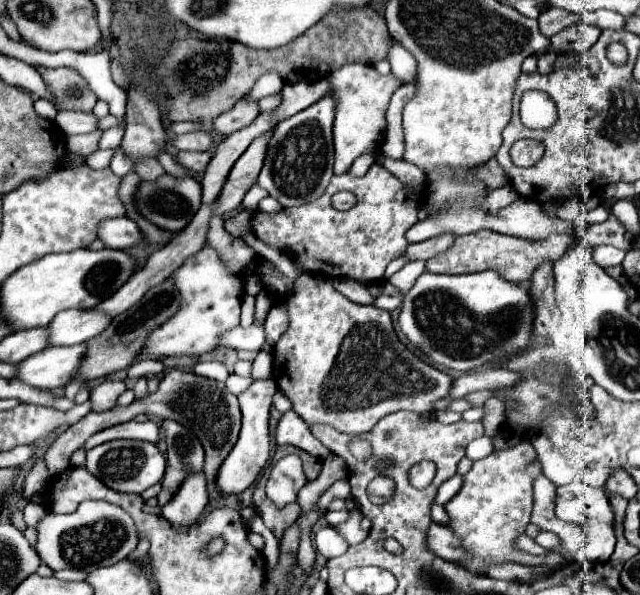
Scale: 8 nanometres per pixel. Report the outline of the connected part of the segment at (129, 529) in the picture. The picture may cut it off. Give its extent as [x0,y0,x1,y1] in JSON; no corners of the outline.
[36,502,138,572]

